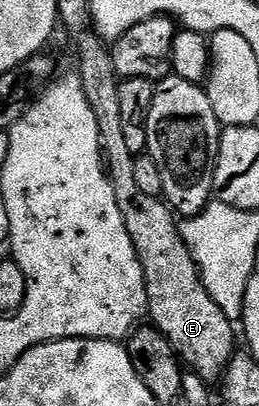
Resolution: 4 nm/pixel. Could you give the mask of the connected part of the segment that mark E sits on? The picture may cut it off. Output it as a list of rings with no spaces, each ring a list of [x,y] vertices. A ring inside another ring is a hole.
[[[147,200],[135,209],[124,210],[121,207],[120,214],[127,225],[137,258],[144,268],[150,323],[166,336],[186,367],[189,365],[207,384],[218,383],[237,352],[235,334],[231,331],[234,329],[206,292],[200,271],[178,231],[174,213],[160,201]],[[140,234],[166,235],[159,242],[145,242]]]

